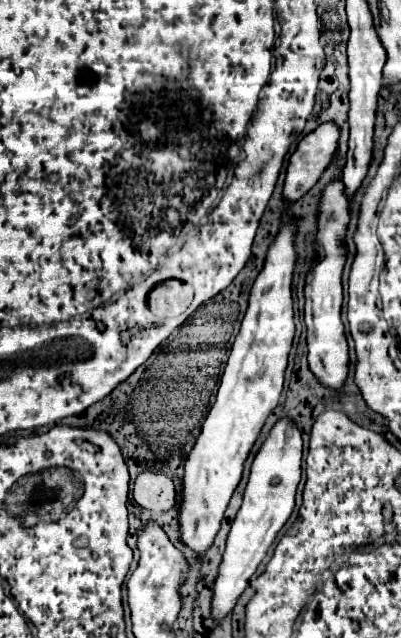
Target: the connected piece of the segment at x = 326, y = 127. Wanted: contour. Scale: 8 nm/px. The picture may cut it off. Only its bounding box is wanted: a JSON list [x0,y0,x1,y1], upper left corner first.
[281,123,339,203]

